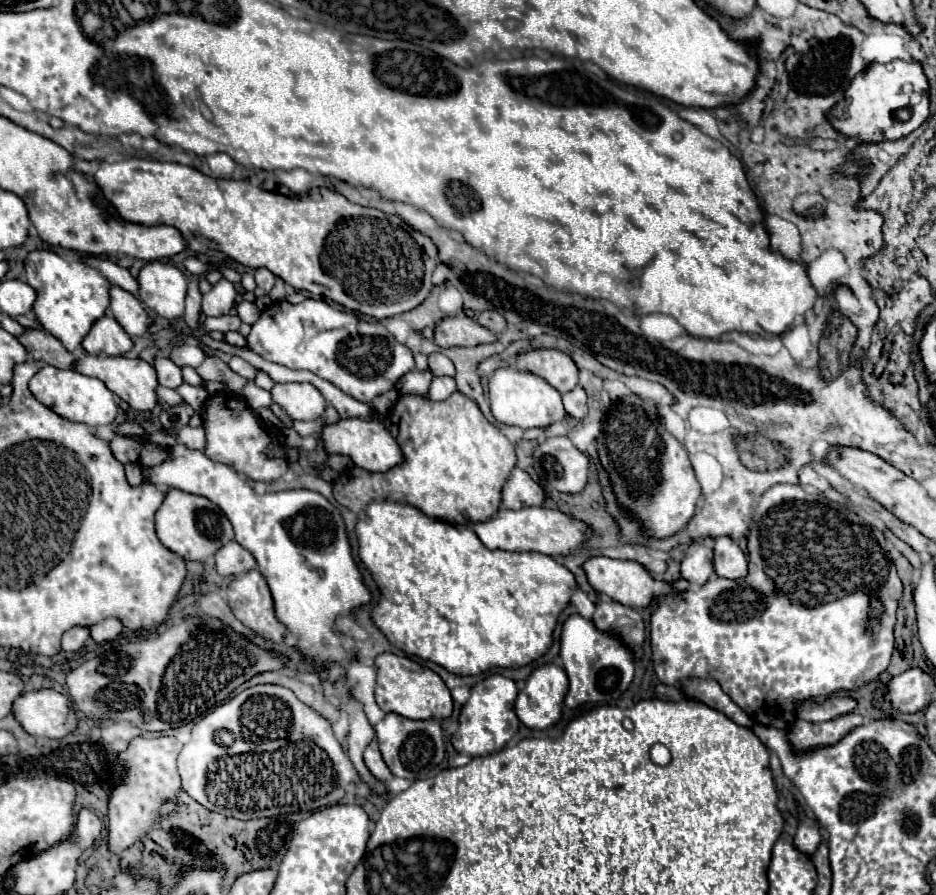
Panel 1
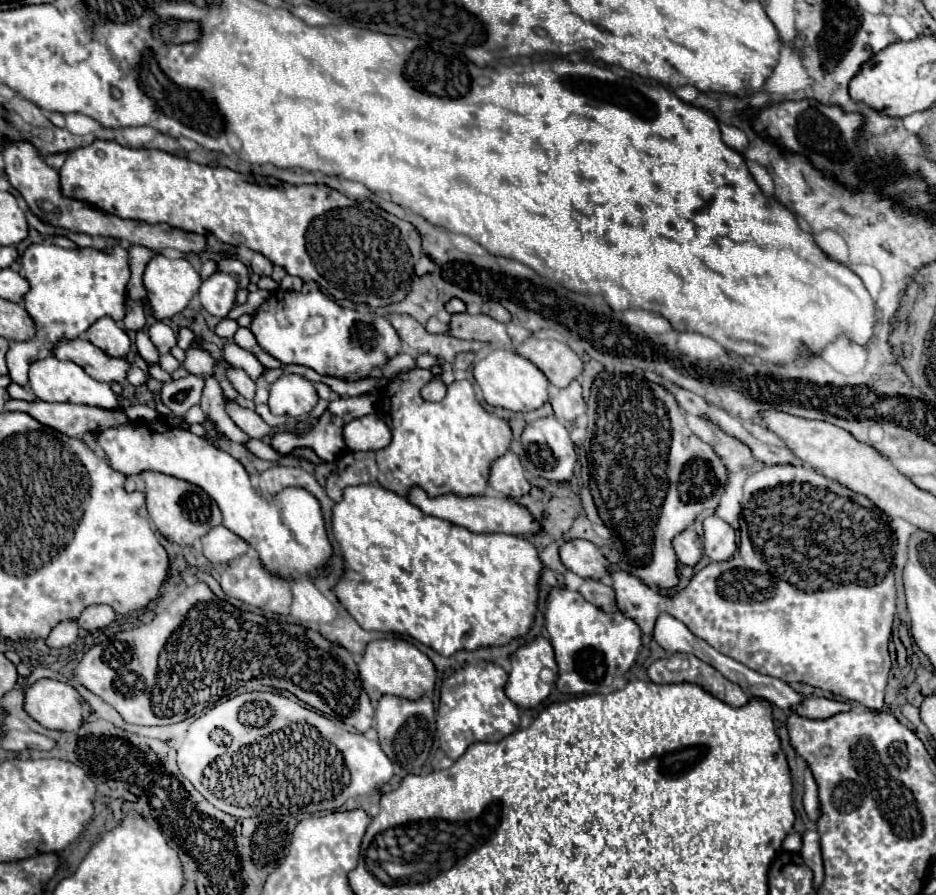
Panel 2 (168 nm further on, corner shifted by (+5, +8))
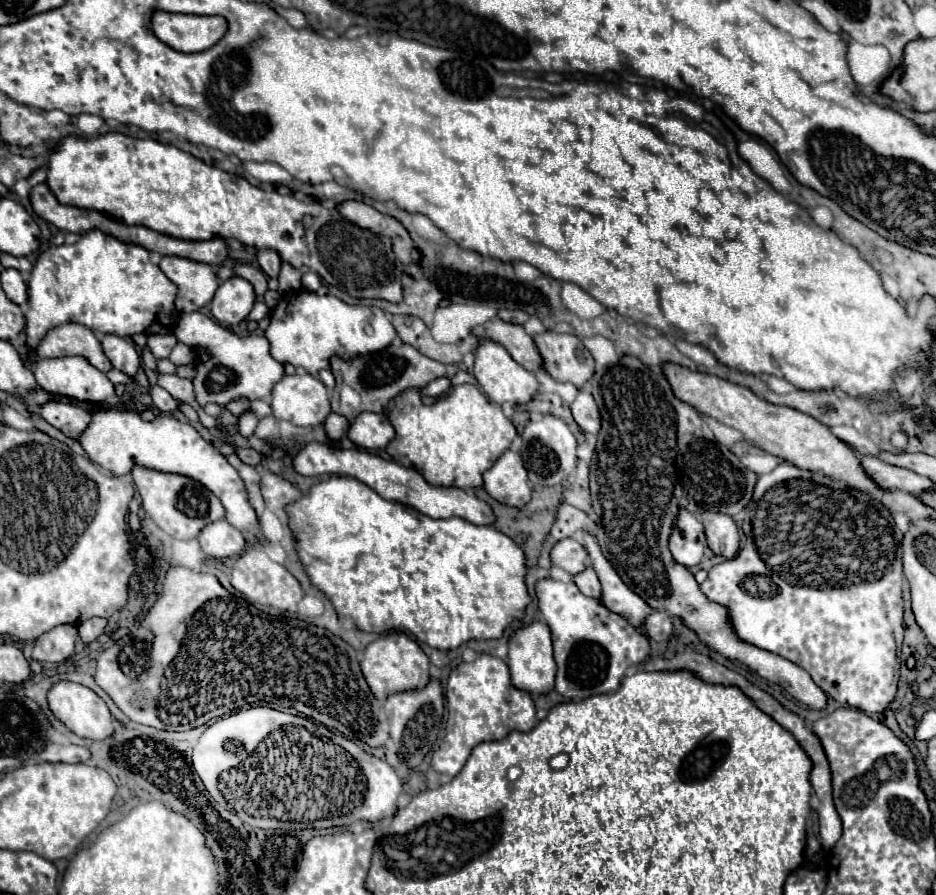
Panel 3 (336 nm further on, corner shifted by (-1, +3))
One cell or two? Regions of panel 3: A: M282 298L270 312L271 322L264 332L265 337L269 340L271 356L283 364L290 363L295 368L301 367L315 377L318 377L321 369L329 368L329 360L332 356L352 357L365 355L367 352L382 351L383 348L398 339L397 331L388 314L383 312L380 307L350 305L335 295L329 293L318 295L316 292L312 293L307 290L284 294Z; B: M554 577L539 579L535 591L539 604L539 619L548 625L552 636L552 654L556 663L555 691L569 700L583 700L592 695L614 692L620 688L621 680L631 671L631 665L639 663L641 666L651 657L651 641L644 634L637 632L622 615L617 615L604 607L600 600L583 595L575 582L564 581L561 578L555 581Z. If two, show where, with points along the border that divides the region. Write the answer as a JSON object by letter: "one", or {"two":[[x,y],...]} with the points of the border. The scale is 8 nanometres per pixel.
{"A":"one","B":"one"}

